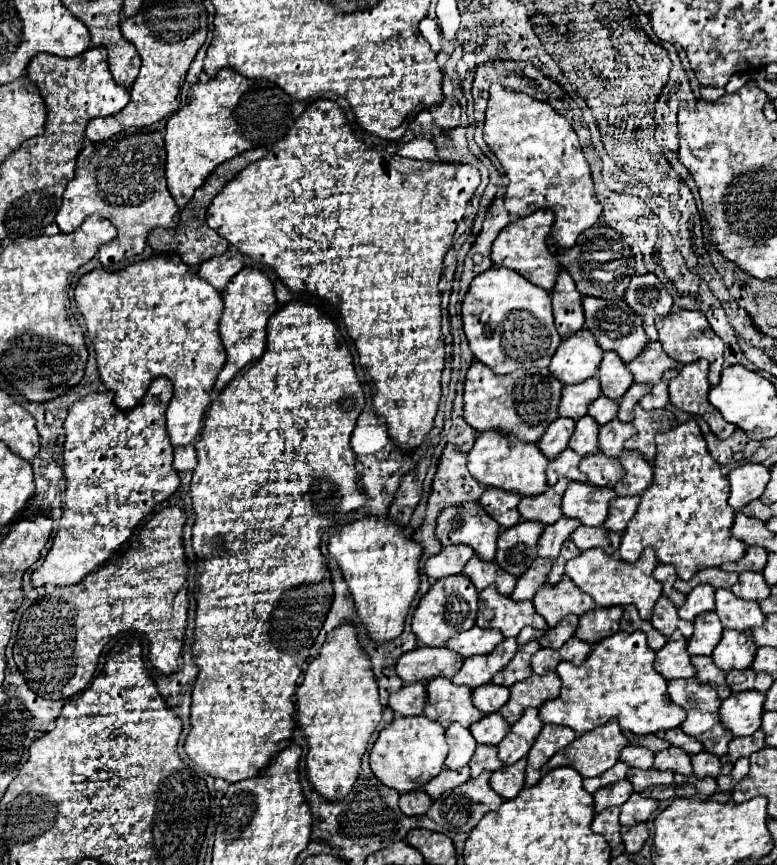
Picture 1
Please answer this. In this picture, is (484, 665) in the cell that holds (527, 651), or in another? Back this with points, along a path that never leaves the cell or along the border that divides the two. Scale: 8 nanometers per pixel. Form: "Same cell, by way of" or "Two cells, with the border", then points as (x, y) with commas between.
Two cells, with the border (492, 683), (493, 677), (496, 676), (497, 673), (500, 673), (501, 669), (506, 668), (506, 666), (512, 661), (512, 658), (516, 655), (519, 646)

